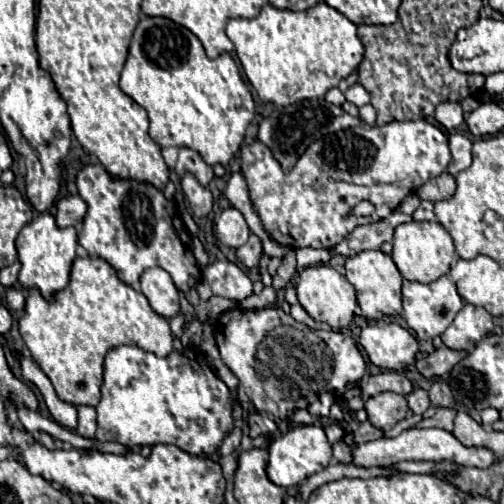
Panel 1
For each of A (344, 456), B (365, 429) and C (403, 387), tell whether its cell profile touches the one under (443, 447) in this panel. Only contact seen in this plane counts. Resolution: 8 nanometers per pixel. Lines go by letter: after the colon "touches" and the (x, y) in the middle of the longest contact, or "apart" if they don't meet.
A: touches (351, 454)
B: touches (370, 440)
C: apart

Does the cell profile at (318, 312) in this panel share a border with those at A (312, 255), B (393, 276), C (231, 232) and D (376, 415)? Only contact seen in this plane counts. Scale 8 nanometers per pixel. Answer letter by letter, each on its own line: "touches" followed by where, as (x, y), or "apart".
A: touches (313, 265)
B: touches (354, 289)
C: apart
D: apart

